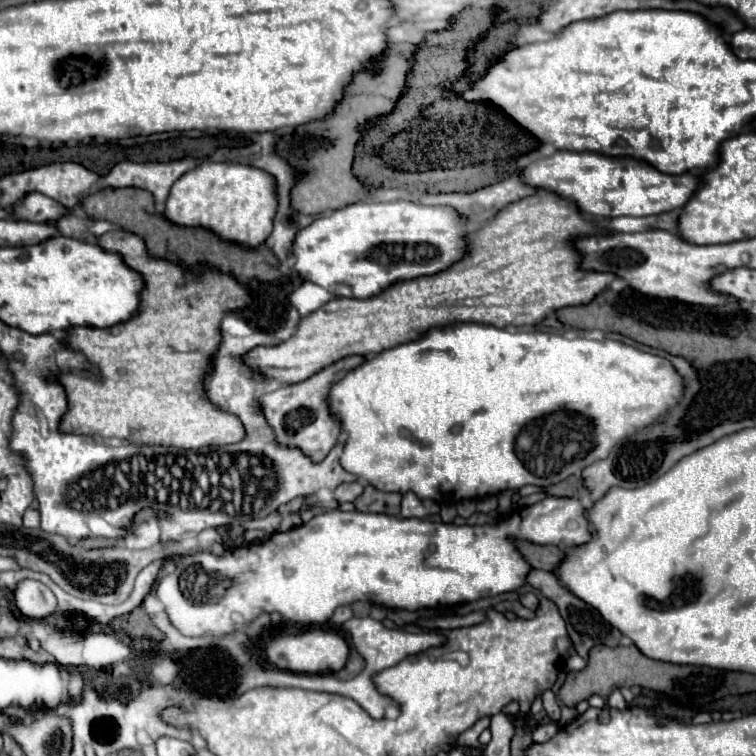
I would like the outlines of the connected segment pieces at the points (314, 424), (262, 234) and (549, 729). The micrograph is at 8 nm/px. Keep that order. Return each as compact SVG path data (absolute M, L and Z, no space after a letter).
M348 356L344 360L338 360L336 364L324 368L322 372L310 376L308 380L290 384L290 386L282 386L274 392L268 392L264 396L260 396L260 408L264 412L264 416L268 418L268 422L272 424L276 438L280 444L286 446L296 446L300 450L304 450L314 462L320 462L338 442L340 432L342 432L342 424L338 418L332 416L330 406L328 406L328 392L330 386L334 382L338 382L340 378L344 378L344 374L348 374L350 370L358 368L366 358L364 356Z
M206 160L172 186L164 216L174 224L204 226L224 240L256 248L270 236L276 210L276 178L272 174L248 164Z
M548 722L548 724L538 726L538 728L532 732L532 738L534 738L534 742L548 742L556 732L558 732L558 726L556 726L554 722Z

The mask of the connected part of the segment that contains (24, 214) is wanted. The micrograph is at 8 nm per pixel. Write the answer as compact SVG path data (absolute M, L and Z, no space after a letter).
M36 192L28 194L18 206L14 206L14 218L28 220L28 222L48 222L48 220L56 222L66 214L70 214L66 206Z

